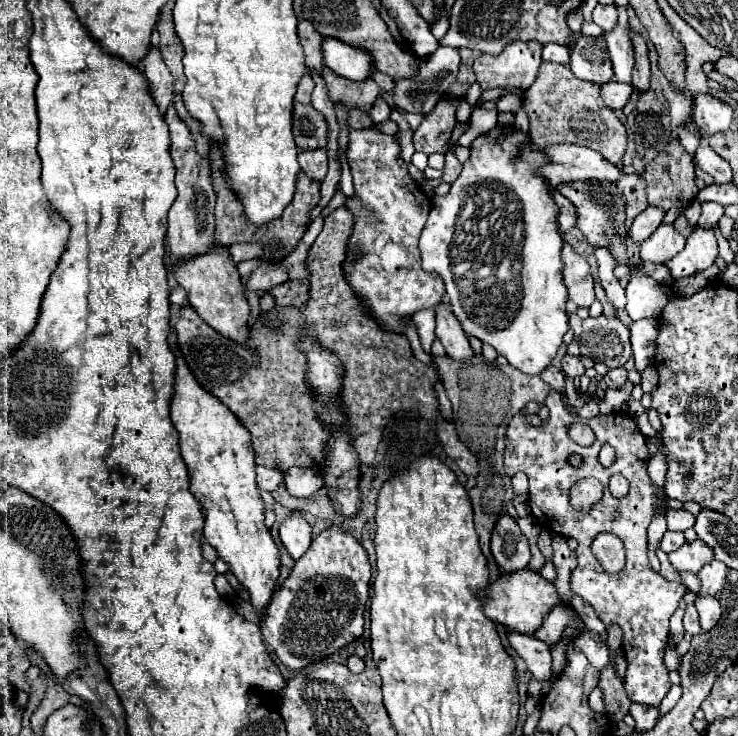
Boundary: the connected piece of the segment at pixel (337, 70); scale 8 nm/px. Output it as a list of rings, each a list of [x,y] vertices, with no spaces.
[[[324,38],[322,42],[324,66],[330,68],[336,76],[362,82],[368,80],[374,72],[372,56],[364,48],[350,46],[336,38]]]

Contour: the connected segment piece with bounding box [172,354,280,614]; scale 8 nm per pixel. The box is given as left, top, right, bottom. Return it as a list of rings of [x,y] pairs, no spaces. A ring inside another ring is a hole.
[[[176,354],[176,394],[172,400],[172,422],[180,432],[180,450],[190,474],[190,492],[206,514],[204,538],[218,552],[230,572],[250,594],[252,606],[264,614],[280,576],[280,552],[264,526],[264,502],[256,486],[256,464],[248,430],[210,392],[192,380],[184,358]]]

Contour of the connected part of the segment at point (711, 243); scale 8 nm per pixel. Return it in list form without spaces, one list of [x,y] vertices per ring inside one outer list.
[[[696,228],[686,240],[686,248],[672,260],[668,260],[664,266],[670,270],[670,276],[678,280],[696,274],[700,270],[706,270],[708,266],[714,264],[716,256],[718,256],[718,244],[714,232],[708,228]]]

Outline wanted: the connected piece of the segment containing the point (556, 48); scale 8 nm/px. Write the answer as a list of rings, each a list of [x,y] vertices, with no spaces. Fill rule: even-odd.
[[[548,44],[548,46],[544,46],[544,50],[542,50],[542,60],[558,62],[558,64],[568,64],[568,60],[570,60],[570,50],[568,50],[566,46],[560,46],[560,44]]]

